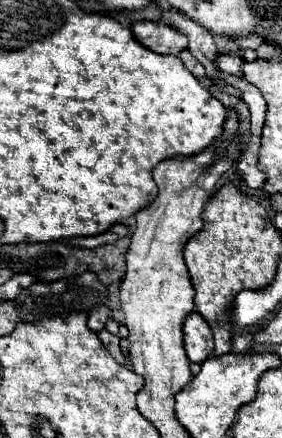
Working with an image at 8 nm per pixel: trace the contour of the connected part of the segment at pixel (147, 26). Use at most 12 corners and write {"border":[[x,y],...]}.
{"border":[[139,20],[131,32],[157,54],[179,56],[187,36],[165,22]]}

